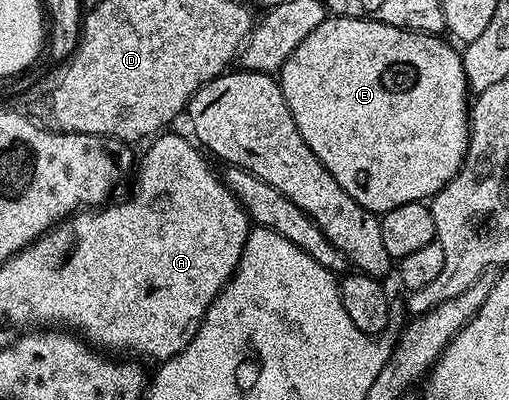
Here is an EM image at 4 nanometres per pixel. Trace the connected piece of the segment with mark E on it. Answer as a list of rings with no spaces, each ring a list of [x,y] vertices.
[[[330,16],[324,24],[320,24],[320,28],[316,28],[316,32],[312,32],[312,36],[304,39],[304,44],[300,44],[300,48],[296,48],[296,52],[292,52],[292,56],[288,56],[288,60],[282,65],[280,71],[282,95],[292,112],[292,120],[296,120],[296,128],[300,128],[300,136],[304,136],[308,148],[312,148],[312,152],[321,160],[324,168],[328,168],[336,184],[340,184],[340,188],[344,188],[344,192],[348,192],[348,196],[352,196],[356,204],[381,216],[400,204],[426,202],[438,194],[440,188],[444,188],[444,184],[448,184],[448,180],[452,180],[452,176],[456,176],[456,172],[462,167],[462,161],[470,143],[470,110],[468,98],[466,102],[468,87],[462,56],[457,49],[454,51],[453,48],[455,49],[442,36],[419,34],[416,30],[405,30],[372,22],[369,18]]]

